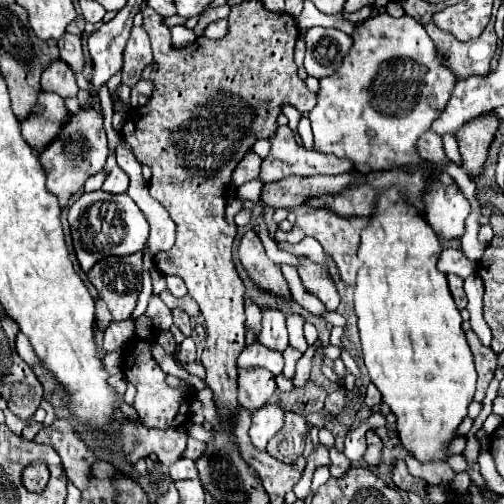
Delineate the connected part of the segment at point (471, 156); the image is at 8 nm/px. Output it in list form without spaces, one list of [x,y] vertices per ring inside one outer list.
[[[486,114],[480,116],[478,120],[472,120],[468,124],[464,124],[458,132],[456,132],[456,140],[460,146],[460,154],[464,160],[464,168],[470,170],[474,174],[474,178],[478,178],[482,164],[488,156],[488,146],[492,144],[496,132],[498,132],[498,124],[500,120],[494,114]]]

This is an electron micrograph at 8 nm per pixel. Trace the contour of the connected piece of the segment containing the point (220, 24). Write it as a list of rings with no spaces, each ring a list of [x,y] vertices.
[[[216,20],[216,22],[212,22],[212,24],[206,28],[204,36],[206,36],[206,38],[212,38],[212,40],[220,40],[220,38],[226,36],[226,32],[228,32],[226,20]]]

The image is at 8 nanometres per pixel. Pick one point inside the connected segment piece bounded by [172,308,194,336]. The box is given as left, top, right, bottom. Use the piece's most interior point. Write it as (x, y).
(181, 319)

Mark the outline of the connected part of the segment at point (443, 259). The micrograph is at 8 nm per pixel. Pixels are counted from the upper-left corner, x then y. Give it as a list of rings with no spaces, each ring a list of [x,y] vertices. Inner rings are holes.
[[[446,248],[442,250],[438,258],[438,270],[444,274],[458,274],[460,278],[466,278],[474,272],[474,264],[462,254],[462,250],[456,248]]]

